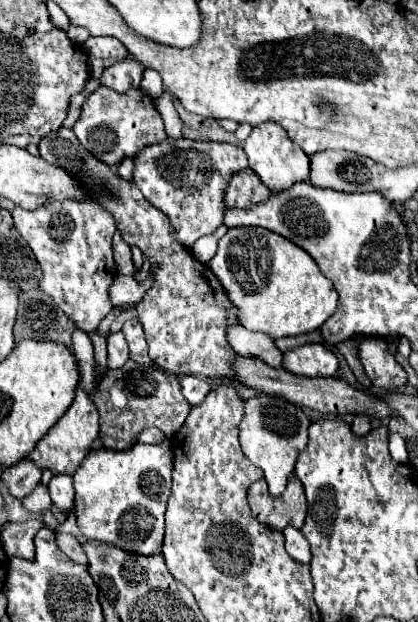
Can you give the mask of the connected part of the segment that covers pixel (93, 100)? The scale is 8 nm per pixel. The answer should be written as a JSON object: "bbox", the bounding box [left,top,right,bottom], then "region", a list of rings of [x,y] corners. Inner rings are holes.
{"bbox":[72,89,164,167],"region":[[[96,89],[84,103],[82,115],[72,129],[86,151],[90,151],[98,161],[108,167],[118,165],[124,157],[134,157],[146,145],[164,141],[164,121],[154,107],[154,101],[140,89],[130,89],[130,93],[114,93],[112,89]]]}

